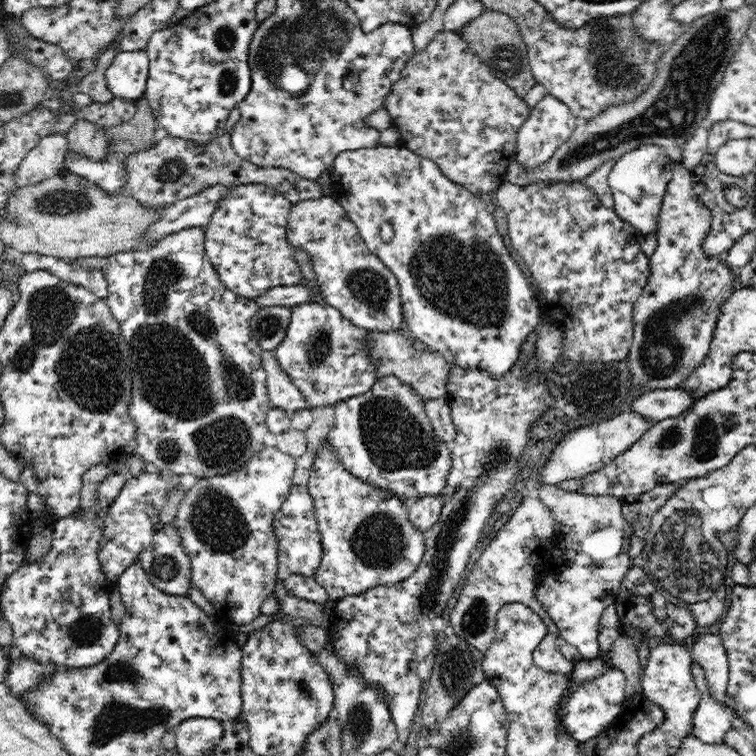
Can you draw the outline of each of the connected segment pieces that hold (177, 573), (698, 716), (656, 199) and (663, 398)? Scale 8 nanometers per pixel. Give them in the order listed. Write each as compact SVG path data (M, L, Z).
M173 523L155 532L152 542L138 556L147 579L161 592L188 596L191 584L190 559L183 550L179 532Z
M694 663L691 672L701 694L698 708L692 717L694 737L702 743L718 745L724 743L725 735L730 730L750 728L735 713L731 703L722 704L709 693L706 674L702 667Z
M648 144L648 146L636 148L616 159L616 164L607 177L613 194L613 209L616 214L644 235L656 232L660 204L664 202L675 164L672 159L669 159L663 147Z
M683 386L670 389L657 389L646 391L634 402L630 403L628 410L659 423L664 418L678 416L690 408L692 404L692 393L684 391Z

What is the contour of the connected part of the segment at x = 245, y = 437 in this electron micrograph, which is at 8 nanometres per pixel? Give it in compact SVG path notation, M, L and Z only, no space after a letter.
M190 227L165 236L154 246L138 251L118 252L110 256L89 257L88 259L65 260L69 264L80 264L92 269L100 269L108 281L107 305L114 318L119 322L120 332L129 346L130 371L132 377L132 399L128 414L136 425L136 448L133 456L137 456L146 464L155 464L162 472L177 475L193 474L197 478L222 476L243 467L264 446L264 436L268 434L266 417L270 410L268 389L266 389L267 372L264 370L261 354L263 350L251 337L250 319L258 312L259 306L254 299L238 296L228 290L220 280L214 265L205 256L204 231L201 227Z

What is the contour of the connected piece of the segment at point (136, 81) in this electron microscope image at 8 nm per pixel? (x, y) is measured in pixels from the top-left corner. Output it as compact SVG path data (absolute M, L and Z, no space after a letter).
M146 50L120 51L105 70L108 90L115 97L137 100L145 96L149 72Z

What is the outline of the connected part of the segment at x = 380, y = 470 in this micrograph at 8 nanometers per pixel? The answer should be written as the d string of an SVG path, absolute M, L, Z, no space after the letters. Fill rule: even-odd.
M395 376L377 378L369 392L335 404L335 418L327 442L333 446L335 457L352 476L376 488L383 488L384 492L393 492L406 504L420 496L442 494L452 468L451 449L434 432L424 403L410 384L400 382Z

